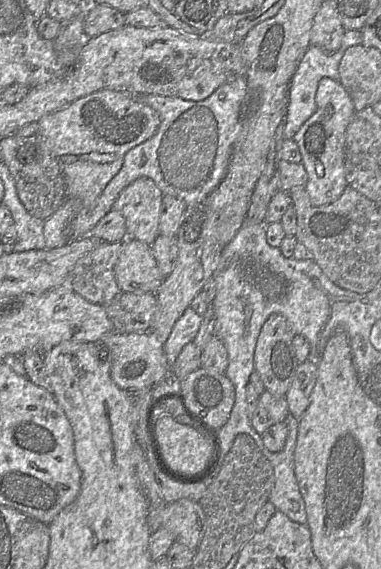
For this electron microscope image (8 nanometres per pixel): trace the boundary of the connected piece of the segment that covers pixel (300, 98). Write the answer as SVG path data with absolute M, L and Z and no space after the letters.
M346 30L340 48L334 53L327 53L314 45L309 46L292 77L289 90L288 111L284 121L284 140L292 139L302 124L316 111L317 105L315 96L319 81L323 77L329 77L333 80L339 81L339 64L345 51L351 46L362 44L362 42L363 37L361 31Z

